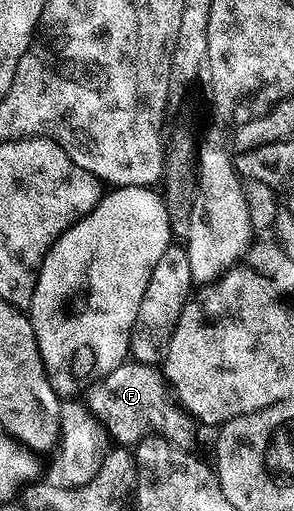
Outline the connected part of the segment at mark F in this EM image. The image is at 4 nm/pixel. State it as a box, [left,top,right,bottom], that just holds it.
[85,363,196,448]

